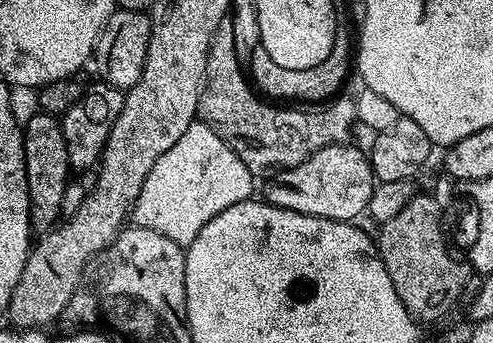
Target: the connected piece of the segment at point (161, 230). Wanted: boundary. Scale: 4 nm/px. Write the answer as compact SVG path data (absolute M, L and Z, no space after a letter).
M197 119L190 127L186 127L186 135L182 135L182 139L178 139L178 143L174 143L174 147L170 147L170 151L166 151L158 163L154 163L150 175L146 175L146 183L142 183L142 191L130 214L131 224L138 229L158 231L158 235L166 235L166 239L174 239L174 243L187 247L194 243L198 231L202 231L202 227L206 227L214 215L222 215L226 207L234 207L234 203L242 203L253 196L252 181L254 175L246 163L242 163L236 152L222 139L218 139L210 127Z

